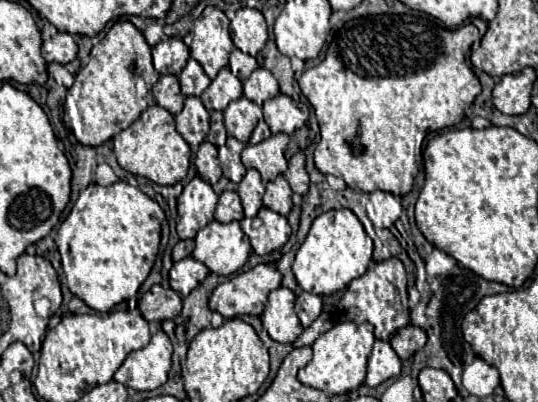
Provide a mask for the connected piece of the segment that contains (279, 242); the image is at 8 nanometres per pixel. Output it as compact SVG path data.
M261 208L257 214L257 220L261 222L257 228L253 224L255 220L251 220L251 218L241 220L241 228L247 234L255 254L263 256L273 250L279 250L289 240L291 226L285 216L281 216L269 208Z

